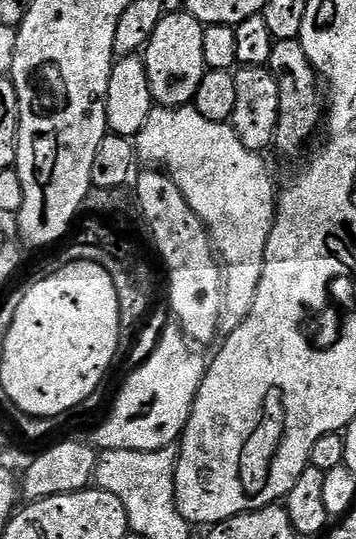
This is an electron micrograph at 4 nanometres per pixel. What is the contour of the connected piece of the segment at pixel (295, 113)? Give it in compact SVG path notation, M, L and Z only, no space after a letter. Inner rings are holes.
M281 39L274 45L274 53L270 53L267 66L272 76L278 81L278 127L276 129L275 150L284 155L296 155L304 147L304 142L322 123L322 99L316 96L318 76L310 65L299 39Z

